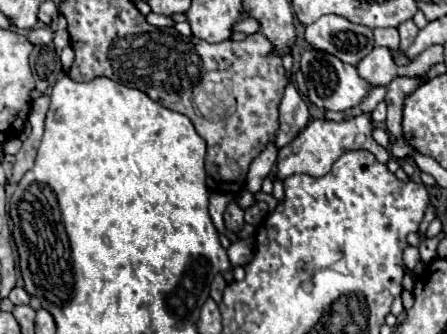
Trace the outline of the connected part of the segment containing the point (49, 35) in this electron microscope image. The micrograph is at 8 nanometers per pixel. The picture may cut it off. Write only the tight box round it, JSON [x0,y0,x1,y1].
[28,26,54,44]

